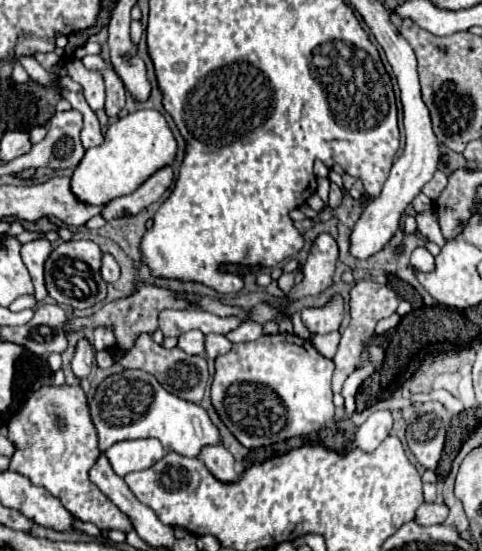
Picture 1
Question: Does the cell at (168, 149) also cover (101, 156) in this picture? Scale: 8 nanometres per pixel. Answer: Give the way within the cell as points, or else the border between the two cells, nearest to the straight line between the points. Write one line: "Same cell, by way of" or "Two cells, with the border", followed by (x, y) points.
Same cell, by way of (107, 160)

